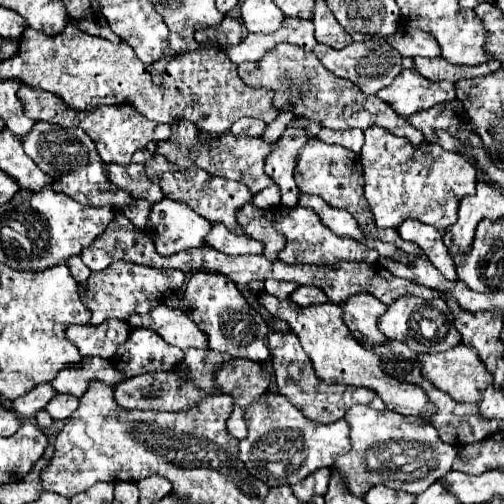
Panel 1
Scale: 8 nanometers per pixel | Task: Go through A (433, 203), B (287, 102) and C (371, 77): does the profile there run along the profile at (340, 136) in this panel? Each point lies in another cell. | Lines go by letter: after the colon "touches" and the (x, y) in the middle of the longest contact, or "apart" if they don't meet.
A: touches (363, 142)
B: touches (343, 129)
C: apart

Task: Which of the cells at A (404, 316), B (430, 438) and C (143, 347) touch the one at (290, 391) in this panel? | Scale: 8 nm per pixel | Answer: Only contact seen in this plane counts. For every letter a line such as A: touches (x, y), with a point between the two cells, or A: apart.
A: apart
B: touches (352, 405)
C: apart

